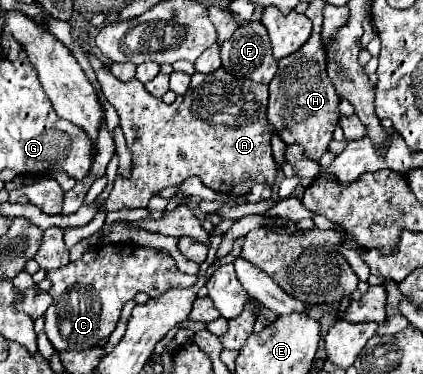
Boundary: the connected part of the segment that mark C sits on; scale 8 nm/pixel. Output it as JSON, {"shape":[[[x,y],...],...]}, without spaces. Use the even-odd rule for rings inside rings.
{"shape":[[[130,244],[94,246],[84,252],[80,260],[70,262],[58,270],[48,270],[46,276],[52,282],[50,296],[54,302],[44,314],[44,330],[58,352],[86,350],[96,346],[102,338],[108,338],[116,328],[122,306],[138,292],[148,292],[152,298],[158,298],[158,294],[164,294],[170,288],[194,284],[194,276],[180,272],[172,256],[160,254],[148,246]]]}

